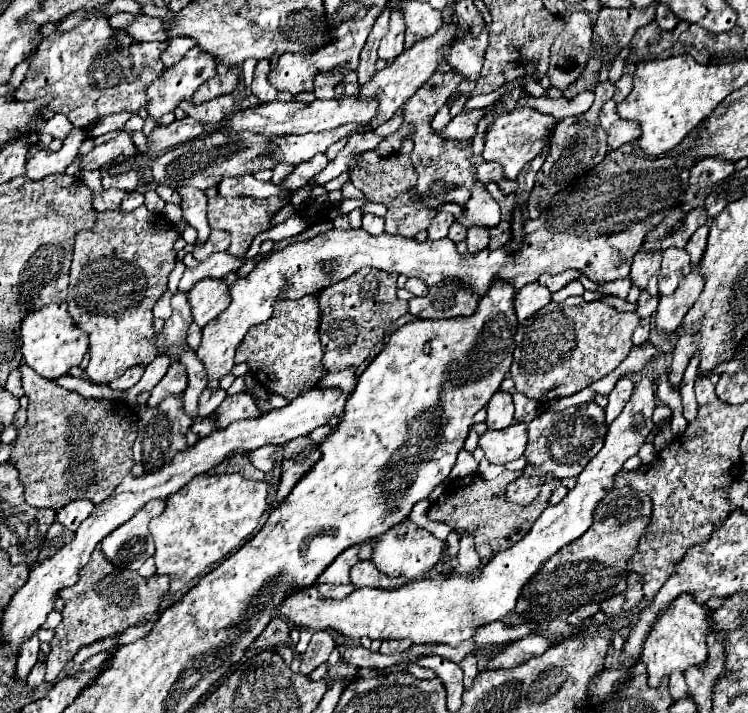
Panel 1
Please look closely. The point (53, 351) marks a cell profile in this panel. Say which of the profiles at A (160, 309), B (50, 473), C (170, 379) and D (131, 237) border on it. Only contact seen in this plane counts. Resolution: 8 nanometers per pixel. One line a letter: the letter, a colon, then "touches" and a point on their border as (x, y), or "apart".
A: apart
B: touches (36, 373)
C: apart
D: touches (78, 327)

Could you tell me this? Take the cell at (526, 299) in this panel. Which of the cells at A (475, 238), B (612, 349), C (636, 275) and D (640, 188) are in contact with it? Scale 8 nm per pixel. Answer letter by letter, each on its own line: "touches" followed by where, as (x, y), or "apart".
A: apart
B: touches (535, 312)
C: apart
D: touches (525, 285)

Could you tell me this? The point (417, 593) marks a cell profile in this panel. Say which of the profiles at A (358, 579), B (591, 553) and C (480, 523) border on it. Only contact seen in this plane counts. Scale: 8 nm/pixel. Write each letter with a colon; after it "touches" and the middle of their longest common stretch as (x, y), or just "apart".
A: touches (382, 588)
B: touches (559, 550)
C: touches (520, 539)

